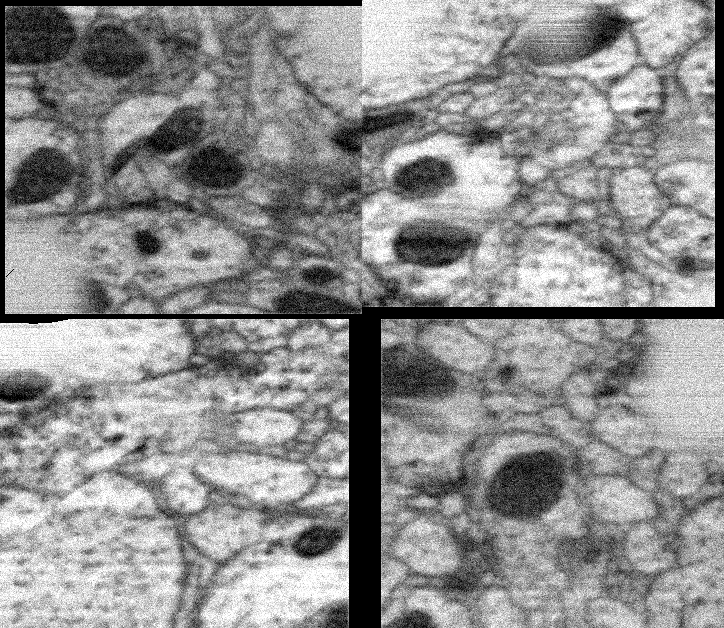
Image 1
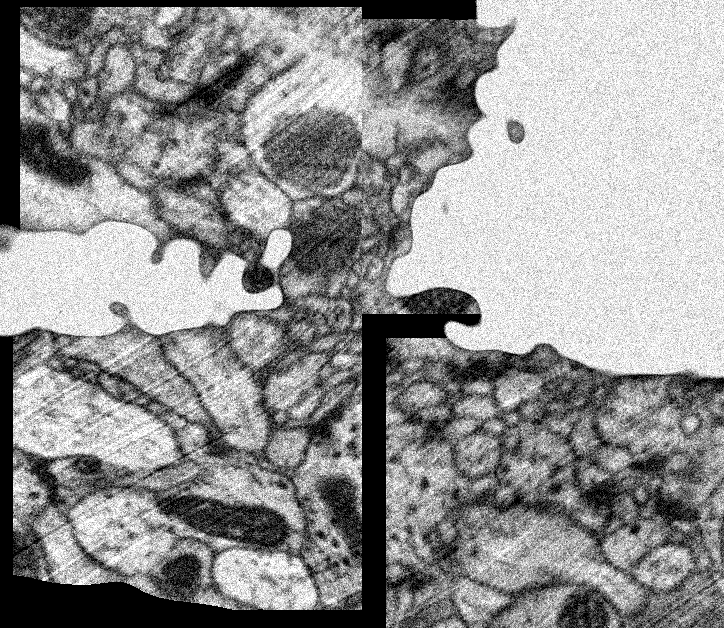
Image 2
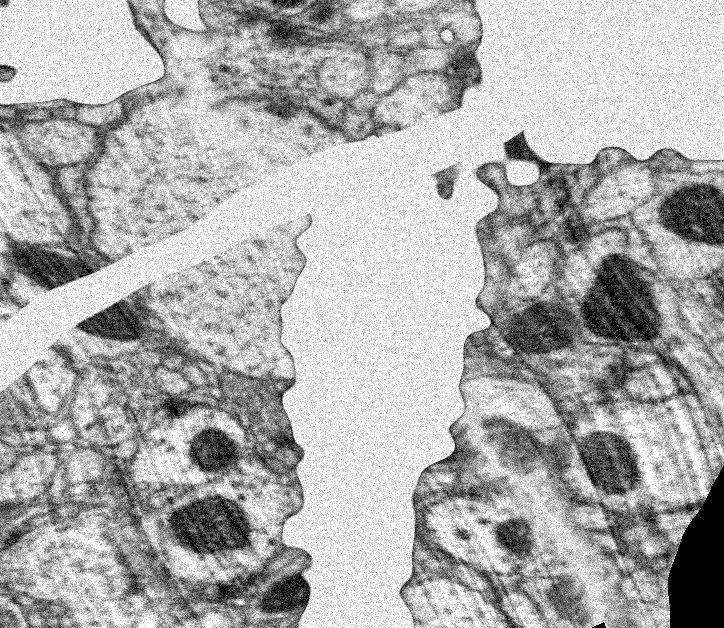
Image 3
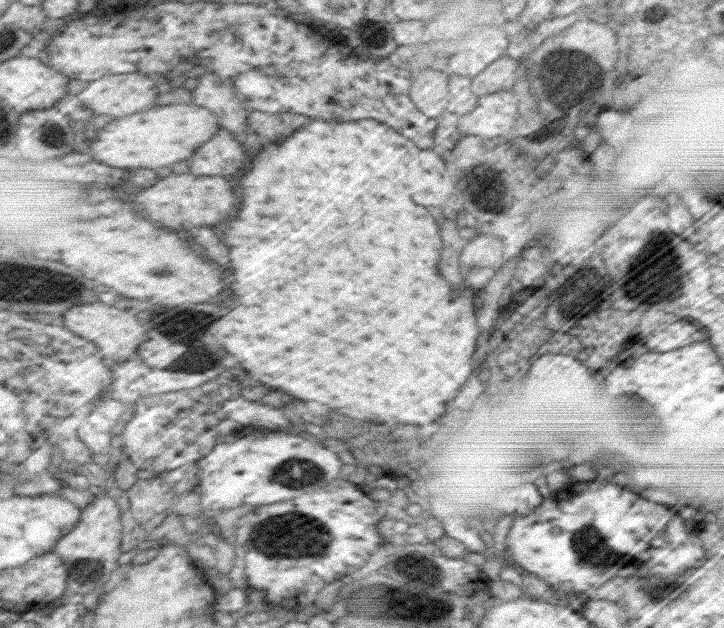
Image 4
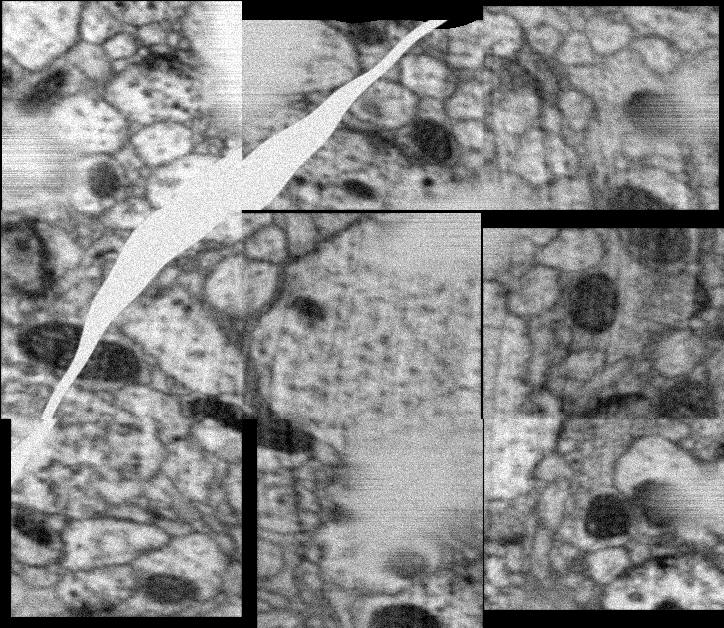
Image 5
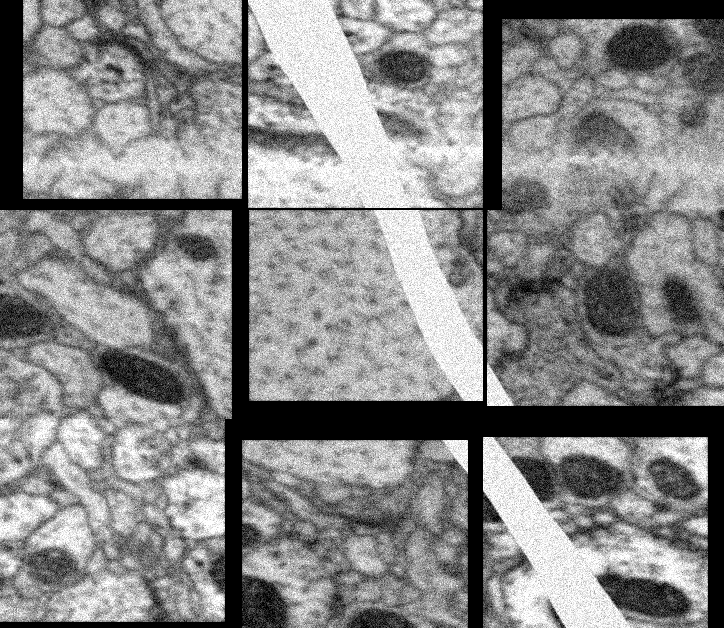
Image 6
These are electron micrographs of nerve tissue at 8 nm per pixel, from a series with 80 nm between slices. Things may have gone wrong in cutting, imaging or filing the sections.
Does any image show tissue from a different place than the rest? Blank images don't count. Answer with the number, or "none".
2

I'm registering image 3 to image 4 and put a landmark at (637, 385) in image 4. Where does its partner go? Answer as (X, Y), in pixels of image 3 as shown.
(617, 427)

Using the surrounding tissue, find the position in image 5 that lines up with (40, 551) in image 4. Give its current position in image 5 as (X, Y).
(111, 560)

